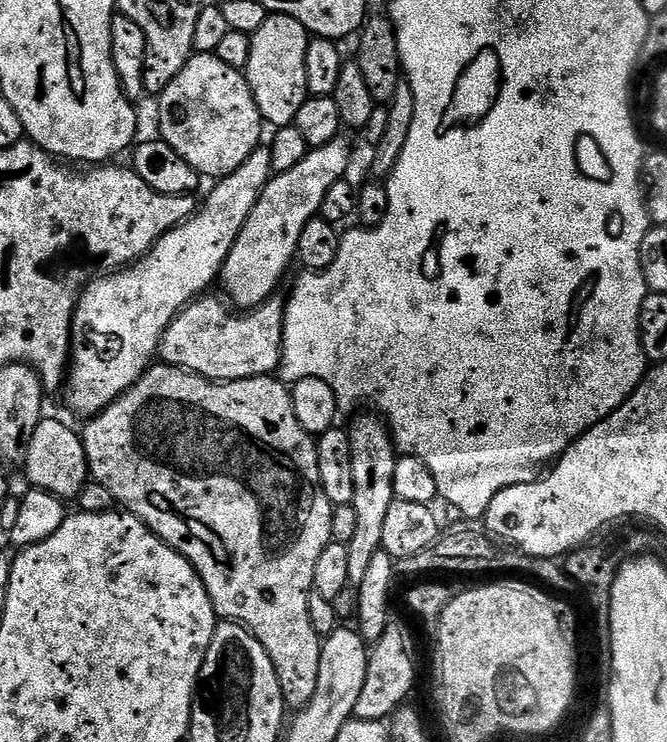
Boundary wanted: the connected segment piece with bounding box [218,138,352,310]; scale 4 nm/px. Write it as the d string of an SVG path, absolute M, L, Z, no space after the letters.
M337 138L326 142L326 146L308 150L292 170L275 174L269 180L254 210L250 210L250 218L246 218L246 226L242 226L242 234L238 234L224 269L220 271L219 287L224 287L223 295L237 309L257 308L277 295L280 279L296 260L298 237L302 235L306 222L319 213L322 198L326 198L330 186L349 175L348 163L351 160L351 146L344 138Z

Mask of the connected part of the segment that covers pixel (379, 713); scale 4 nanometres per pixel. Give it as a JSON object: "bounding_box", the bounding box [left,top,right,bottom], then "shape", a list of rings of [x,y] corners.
{"bounding_box":[355,623,416,721],"shape":[[[389,623],[387,630],[371,645],[368,654],[366,682],[362,686],[362,698],[358,698],[355,719],[387,721],[412,692],[416,684],[416,660],[412,655],[416,644],[412,632],[404,624]]]}

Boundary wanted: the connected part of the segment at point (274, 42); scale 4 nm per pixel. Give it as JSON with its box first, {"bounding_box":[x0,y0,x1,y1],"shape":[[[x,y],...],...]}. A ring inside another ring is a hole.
{"bounding_box":[246,12,310,129],"shape":[[[281,12],[268,15],[266,22],[251,35],[249,62],[246,67],[248,85],[260,111],[261,121],[273,129],[295,125],[298,110],[308,100],[306,86],[306,50],[310,33],[298,22]]]}

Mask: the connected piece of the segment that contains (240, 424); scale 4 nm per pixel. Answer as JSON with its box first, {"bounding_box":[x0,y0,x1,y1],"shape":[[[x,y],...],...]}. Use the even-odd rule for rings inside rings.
{"bounding_box":[82,366,334,710],"shape":[[[153,366],[129,392],[119,396],[109,408],[105,408],[99,416],[91,417],[85,424],[88,425],[82,428],[82,439],[91,479],[106,486],[106,490],[114,494],[117,505],[123,511],[139,518],[154,535],[166,542],[166,546],[187,558],[204,583],[217,617],[233,624],[242,624],[251,632],[276,667],[285,705],[292,710],[303,709],[310,698],[314,698],[314,686],[318,686],[318,662],[322,643],[322,637],[314,634],[314,628],[310,626],[308,593],[312,591],[314,566],[318,563],[318,557],[332,543],[334,505],[328,501],[320,485],[316,440],[306,430],[302,430],[298,418],[294,418],[289,385],[275,375],[221,382],[197,376],[183,368]]]}

